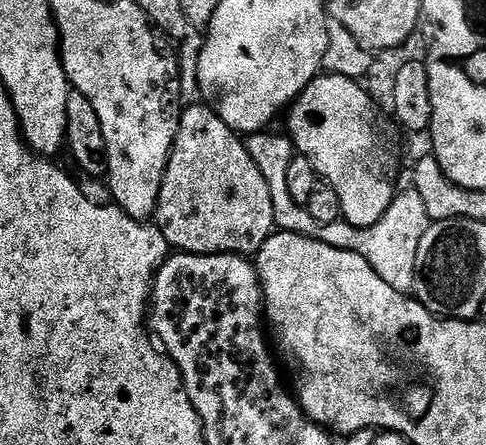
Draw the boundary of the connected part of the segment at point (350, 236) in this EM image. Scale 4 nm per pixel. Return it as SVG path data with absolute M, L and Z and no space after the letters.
M272 131L252 133L245 144L253 163L265 175L265 183L269 183L269 195L273 195L273 215L275 224L284 233L296 233L302 237L313 237L316 241L332 245L338 249L348 249L361 255L393 287L398 293L410 294L415 288L415 268L417 267L417 247L421 247L421 239L425 239L425 231L433 224L429 211L425 211L425 202L413 187L396 192L389 211L376 225L368 229L358 229L345 220L337 220L328 225L317 223L313 215L309 215L306 207L299 205L289 195L289 163L296 157L295 144L290 136L278 137Z

